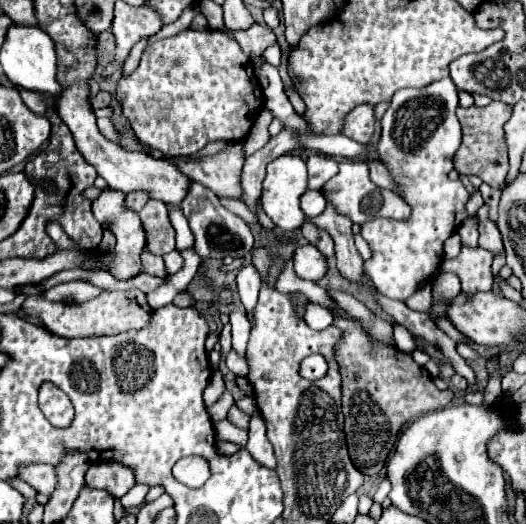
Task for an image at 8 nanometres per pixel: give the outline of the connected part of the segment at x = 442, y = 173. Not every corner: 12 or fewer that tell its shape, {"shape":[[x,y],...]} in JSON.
{"shape":[[452,78],[394,94],[378,158],[412,206],[372,218],[364,274],[406,300],[468,218]]}

